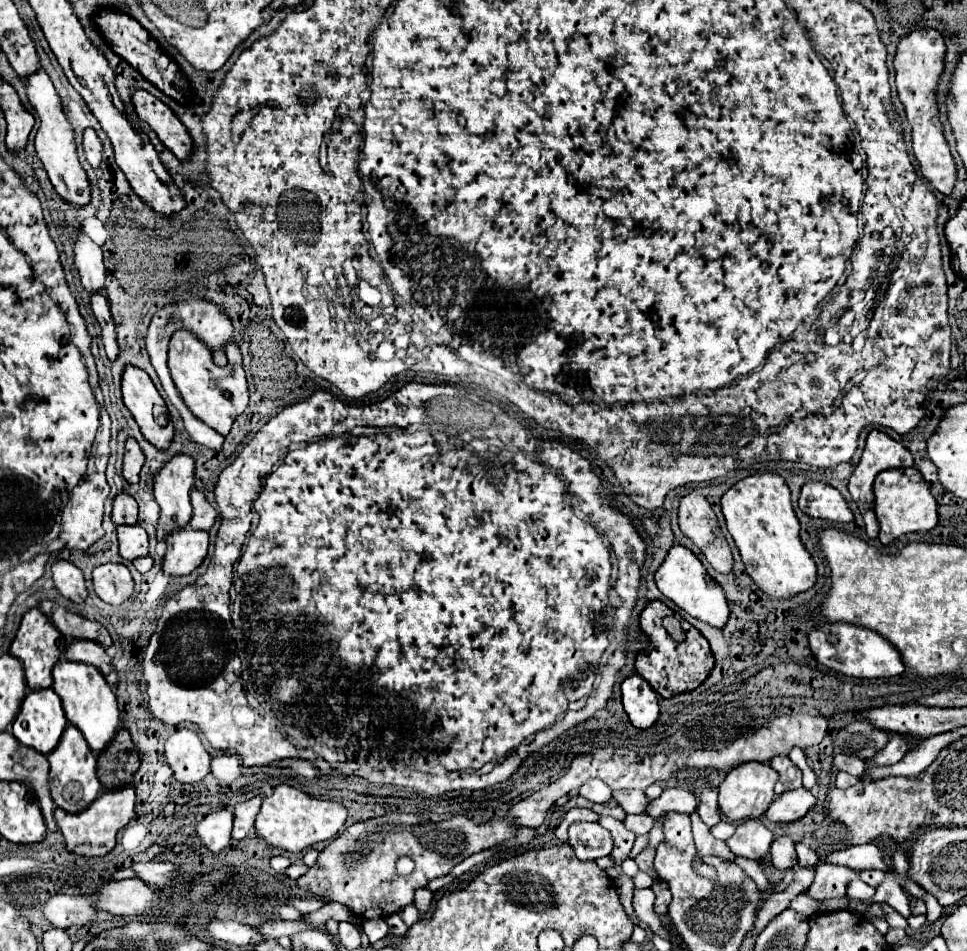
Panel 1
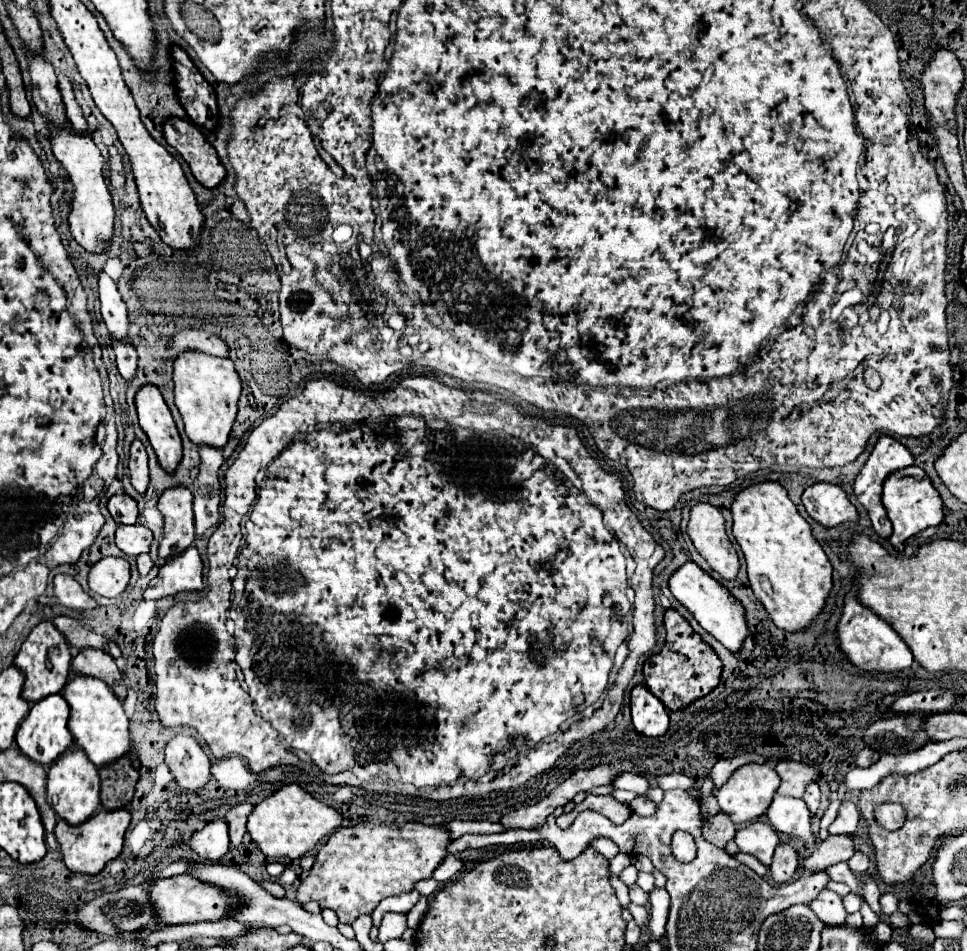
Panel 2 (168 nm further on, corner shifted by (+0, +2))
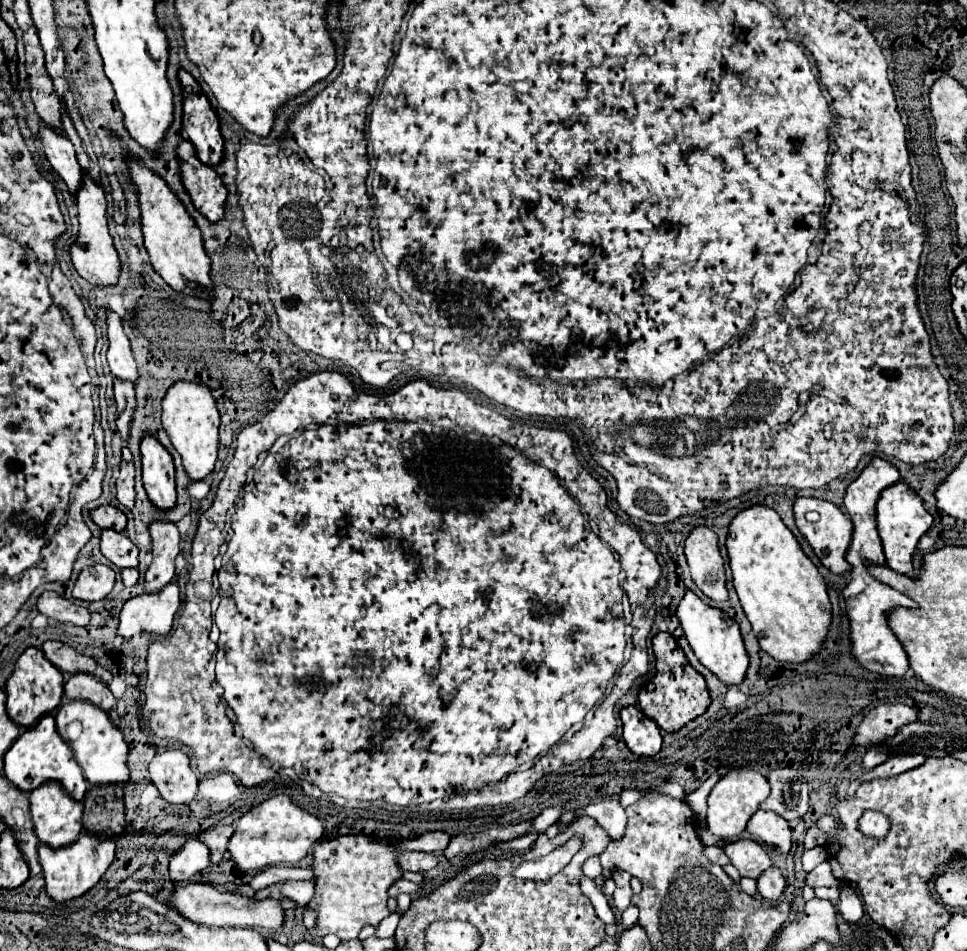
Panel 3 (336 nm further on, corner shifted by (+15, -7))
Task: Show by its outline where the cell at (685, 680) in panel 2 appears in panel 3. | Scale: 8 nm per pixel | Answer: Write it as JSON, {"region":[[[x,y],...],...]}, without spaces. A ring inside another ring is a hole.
{"region":[[[657,633],[653,637],[653,653],[655,653],[655,675],[651,679],[653,687],[639,689],[639,707],[643,713],[655,721],[665,731],[679,731],[685,723],[705,713],[709,707],[709,691],[705,679],[691,667],[683,649],[677,645],[671,633]]]}

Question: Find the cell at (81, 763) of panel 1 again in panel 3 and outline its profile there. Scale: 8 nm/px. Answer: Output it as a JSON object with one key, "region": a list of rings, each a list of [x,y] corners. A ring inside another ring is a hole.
{"region":[[[41,785],[29,793],[31,819],[41,843],[63,847],[73,843],[83,831],[83,803],[65,797],[61,785]]]}

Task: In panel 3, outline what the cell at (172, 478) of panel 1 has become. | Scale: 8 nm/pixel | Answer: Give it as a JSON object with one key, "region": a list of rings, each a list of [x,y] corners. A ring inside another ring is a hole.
{"region":[[[153,521],[149,531],[153,539],[153,561],[145,573],[145,591],[153,593],[175,577],[175,557],[181,551],[181,535],[171,521]]]}

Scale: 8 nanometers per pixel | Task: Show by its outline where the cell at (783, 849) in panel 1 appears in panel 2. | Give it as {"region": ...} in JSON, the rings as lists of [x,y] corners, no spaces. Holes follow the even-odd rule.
{"region":[[[780,844],[774,850],[774,860],[770,866],[770,874],[772,880],[778,884],[784,884],[788,880],[792,880],[794,872],[798,870],[798,854],[790,844]]]}

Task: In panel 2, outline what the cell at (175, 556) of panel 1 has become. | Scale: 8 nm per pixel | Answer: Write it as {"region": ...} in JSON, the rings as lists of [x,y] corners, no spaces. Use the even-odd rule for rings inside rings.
{"region":[[[188,548],[176,560],[168,560],[144,590],[144,600],[160,600],[176,594],[204,590],[202,560],[196,548]]]}

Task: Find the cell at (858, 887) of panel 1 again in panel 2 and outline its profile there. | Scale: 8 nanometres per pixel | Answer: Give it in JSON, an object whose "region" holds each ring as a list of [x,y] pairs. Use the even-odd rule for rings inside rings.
{"region":[[[838,862],[838,864],[834,864],[834,866],[828,866],[828,868],[826,868],[826,874],[828,874],[830,880],[834,880],[834,882],[844,882],[844,884],[848,884],[848,886],[852,888],[852,892],[858,892],[858,890],[860,890],[860,880],[858,880],[858,876],[848,868],[846,862]]]}

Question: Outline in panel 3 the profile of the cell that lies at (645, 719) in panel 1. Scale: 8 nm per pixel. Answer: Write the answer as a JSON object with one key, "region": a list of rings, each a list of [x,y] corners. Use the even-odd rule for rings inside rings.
{"region":[[[637,705],[621,709],[623,741],[635,755],[655,755],[661,749],[661,729]]]}

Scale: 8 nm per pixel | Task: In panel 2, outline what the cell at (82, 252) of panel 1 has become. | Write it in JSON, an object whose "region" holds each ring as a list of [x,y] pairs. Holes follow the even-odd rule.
{"region":[[[100,274],[100,312],[102,320],[108,326],[112,338],[118,342],[128,342],[128,308],[110,276]]]}

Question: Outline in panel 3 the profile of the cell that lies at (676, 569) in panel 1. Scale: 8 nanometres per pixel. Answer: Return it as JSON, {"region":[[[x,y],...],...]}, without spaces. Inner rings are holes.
{"region":[[[685,589],[685,595],[677,605],[677,617],[679,617],[679,623],[681,623],[683,631],[685,631],[685,637],[687,637],[689,645],[691,645],[693,653],[697,655],[697,659],[711,673],[715,673],[721,681],[725,681],[725,685],[741,683],[743,677],[745,677],[747,665],[749,665],[749,657],[747,657],[745,647],[743,647],[739,625],[729,615],[725,615],[721,609],[703,603],[689,589]]]}

